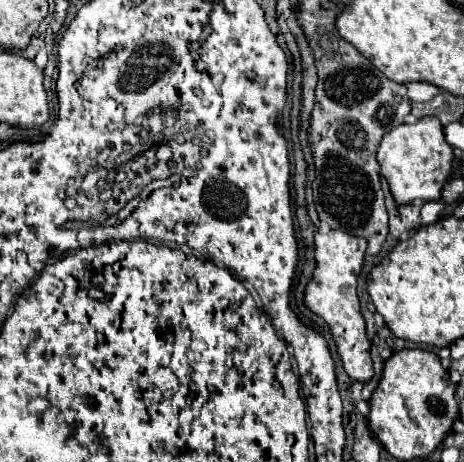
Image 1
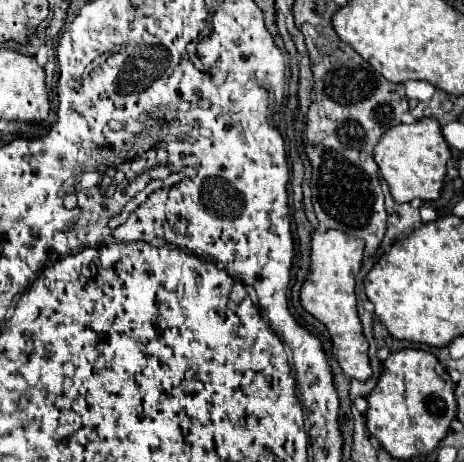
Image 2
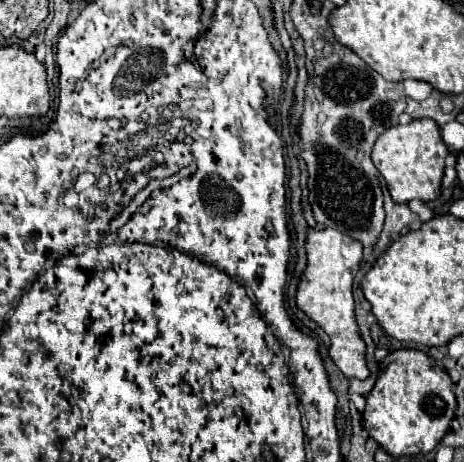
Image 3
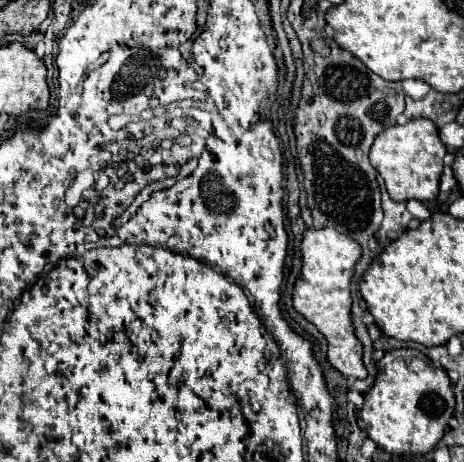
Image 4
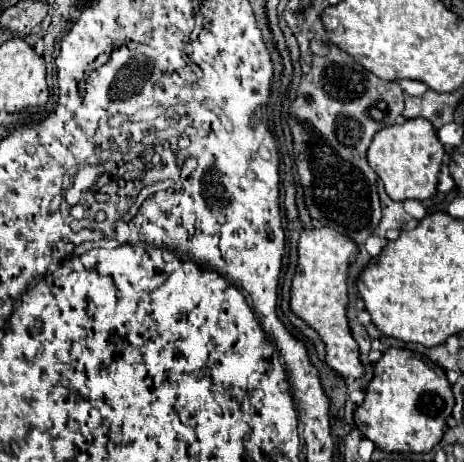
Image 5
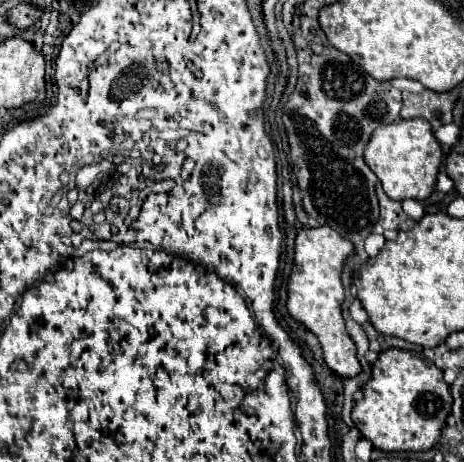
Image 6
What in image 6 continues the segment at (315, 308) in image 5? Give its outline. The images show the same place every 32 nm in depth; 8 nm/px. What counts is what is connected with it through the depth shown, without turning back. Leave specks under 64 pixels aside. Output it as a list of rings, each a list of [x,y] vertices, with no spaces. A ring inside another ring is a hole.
[[[328,226],[302,228],[296,238],[294,270],[288,284],[288,312],[312,330],[324,350],[326,364],[342,378],[354,378],[362,372],[362,366],[356,358],[356,344],[346,332],[346,322],[342,316],[344,304],[344,284],[342,270],[346,258],[354,254],[354,244],[334,232]]]

